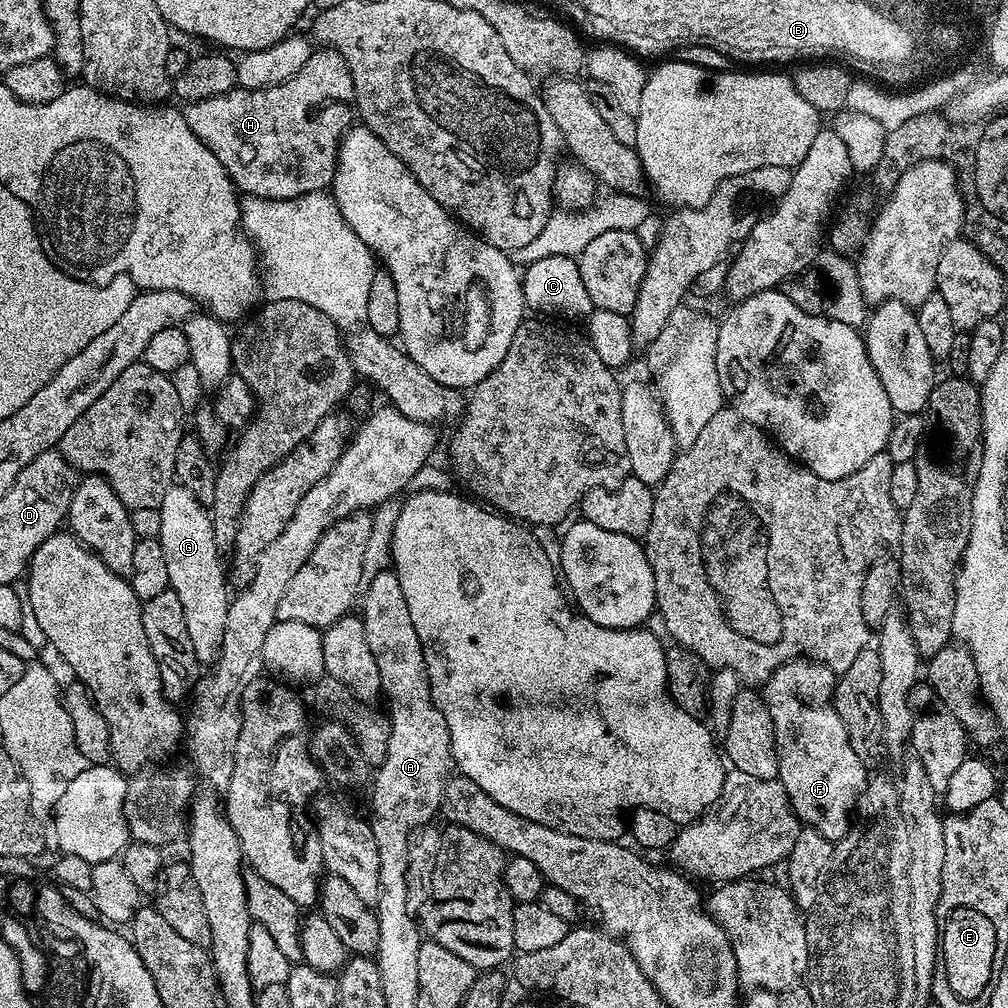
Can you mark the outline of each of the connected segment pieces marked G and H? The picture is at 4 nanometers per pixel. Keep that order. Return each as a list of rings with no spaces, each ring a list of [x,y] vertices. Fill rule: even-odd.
[[[179,486],[168,489],[166,498],[160,503],[162,530],[158,537],[162,550],[166,553],[166,570],[170,574],[169,589],[178,594],[178,602],[182,602],[182,614],[186,614],[186,634],[190,634],[190,643],[194,646],[194,654],[201,666],[215,665],[220,657],[222,634],[226,634],[226,614],[230,603],[230,584],[226,579],[225,565],[220,565],[221,549],[216,547],[212,517],[209,509],[190,490]]]
[[[320,46],[312,51],[310,58],[306,58],[306,66],[302,66],[294,78],[278,86],[258,90],[237,86],[226,94],[214,94],[214,98],[185,103],[182,111],[186,126],[190,126],[196,137],[212,151],[214,158],[222,162],[232,183],[244,196],[285,200],[322,192],[331,185],[336,173],[340,140],[353,125],[355,106],[354,82],[342,54],[333,48]]]

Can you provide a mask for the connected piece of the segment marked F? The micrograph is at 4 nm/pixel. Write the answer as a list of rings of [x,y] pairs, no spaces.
[[[801,658],[780,667],[762,688],[762,695],[776,731],[780,785],[786,790],[790,806],[800,819],[801,825],[813,828],[815,832],[833,842],[842,839],[851,828],[856,803],[870,779],[869,769],[865,768],[862,762],[858,762],[858,754],[854,754],[850,746],[846,726],[842,726],[842,718],[838,718],[838,710],[832,701],[837,679],[837,673],[830,671],[826,665],[816,660]]]

